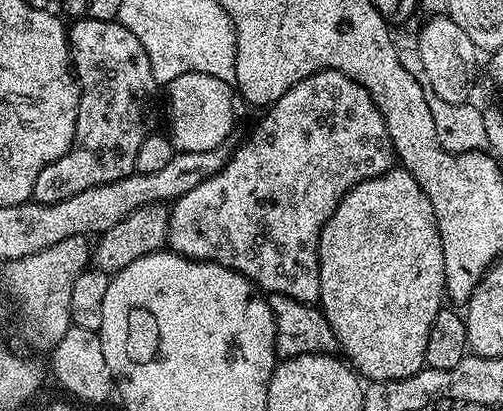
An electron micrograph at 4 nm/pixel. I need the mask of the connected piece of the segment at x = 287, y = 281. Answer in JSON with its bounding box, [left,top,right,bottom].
[167,70,395,303]

